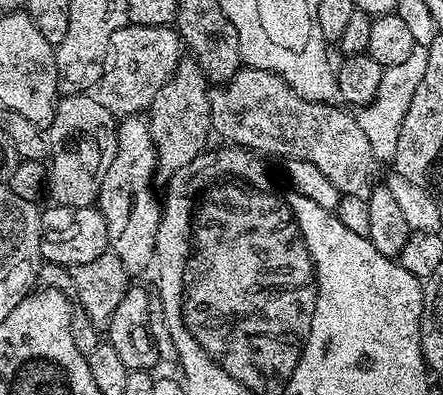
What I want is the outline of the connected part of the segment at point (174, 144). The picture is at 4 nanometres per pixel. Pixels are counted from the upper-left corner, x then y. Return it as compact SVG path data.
M186 56L176 67L175 74L154 96L154 102L148 110L148 125L151 140L155 143L156 172L153 179L157 183L166 184L174 173L188 166L205 151L206 140L212 134L209 91L210 85L201 68L192 57Z

